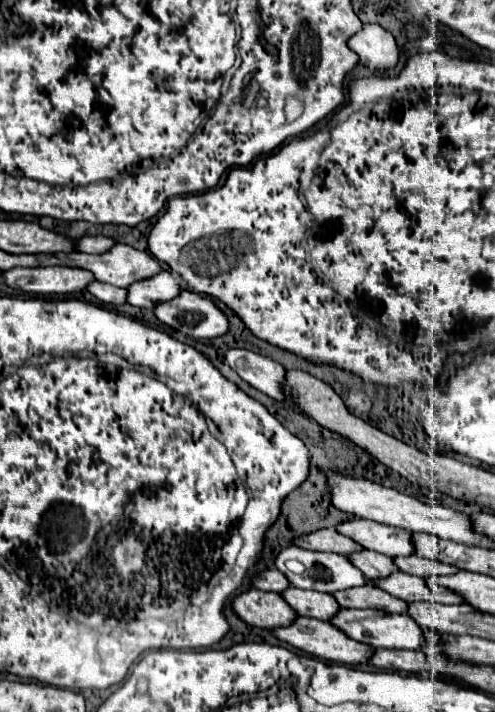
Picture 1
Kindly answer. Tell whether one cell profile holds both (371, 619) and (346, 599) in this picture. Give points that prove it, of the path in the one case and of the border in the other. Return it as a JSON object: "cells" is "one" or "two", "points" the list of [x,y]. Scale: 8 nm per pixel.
{"cells":"two","points":[[340,608],[375,609],[378,611],[385,611],[395,614],[406,613]]}

